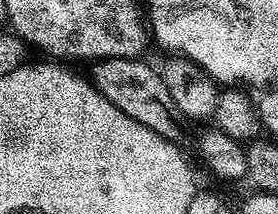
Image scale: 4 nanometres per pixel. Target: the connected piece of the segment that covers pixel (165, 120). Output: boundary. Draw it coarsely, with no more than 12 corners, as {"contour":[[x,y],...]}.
{"contour":[[141,57],[98,59],[92,85],[131,121],[181,145],[165,76]]}

